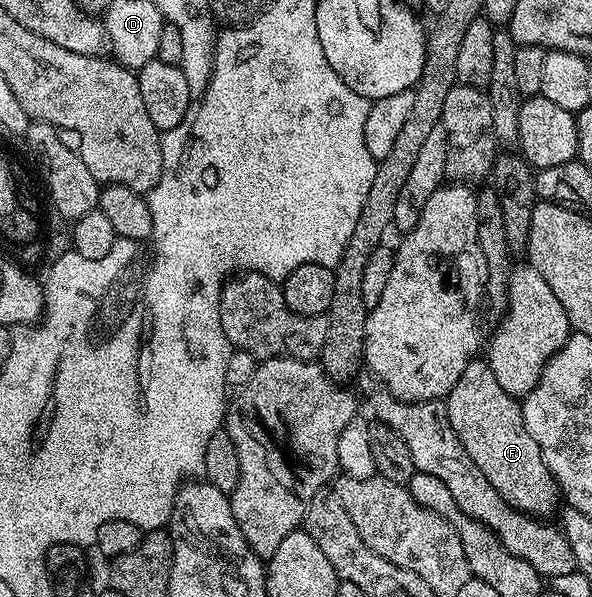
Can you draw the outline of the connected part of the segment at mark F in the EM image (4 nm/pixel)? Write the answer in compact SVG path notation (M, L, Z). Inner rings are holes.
M478 360L467 362L461 379L457 379L453 391L447 393L449 423L457 439L461 439L461 447L469 451L469 459L481 467L481 475L493 483L501 499L532 517L550 518L550 513L561 505L561 490L555 476L541 455L541 447L537 447L537 439L533 439L525 427L522 404L501 391L501 383L497 383L497 375L493 375L490 364Z

